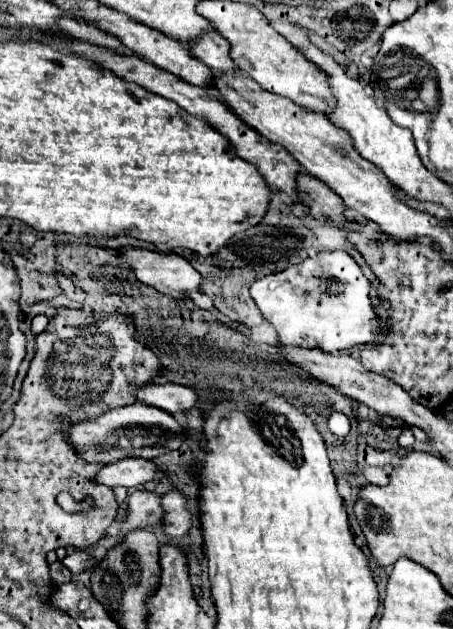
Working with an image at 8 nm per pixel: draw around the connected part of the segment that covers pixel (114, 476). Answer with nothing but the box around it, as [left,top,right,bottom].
[98,459,158,487]

